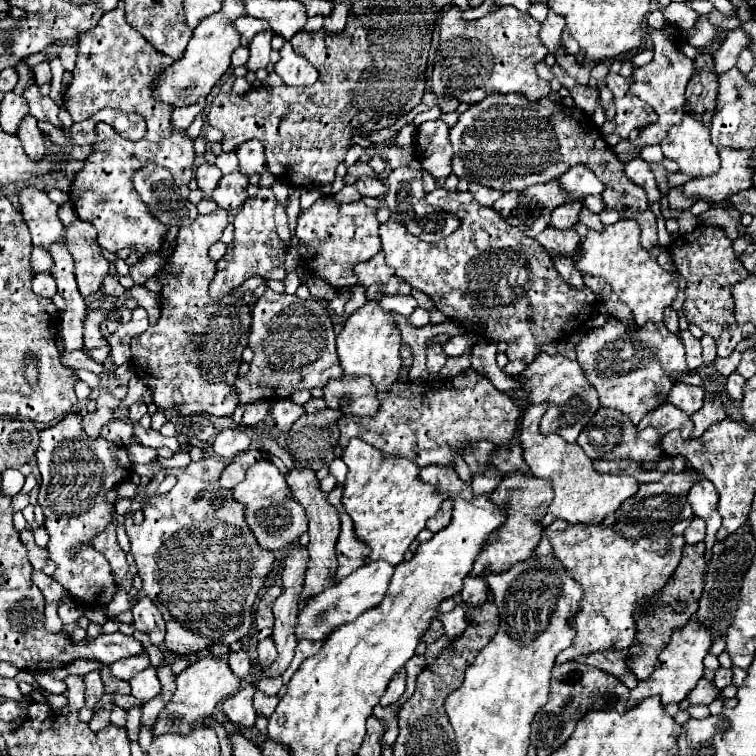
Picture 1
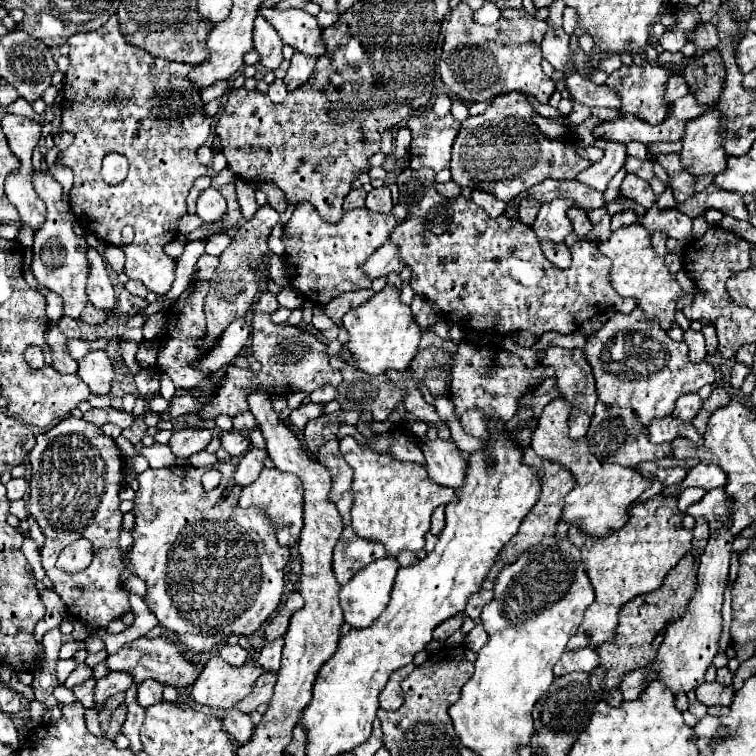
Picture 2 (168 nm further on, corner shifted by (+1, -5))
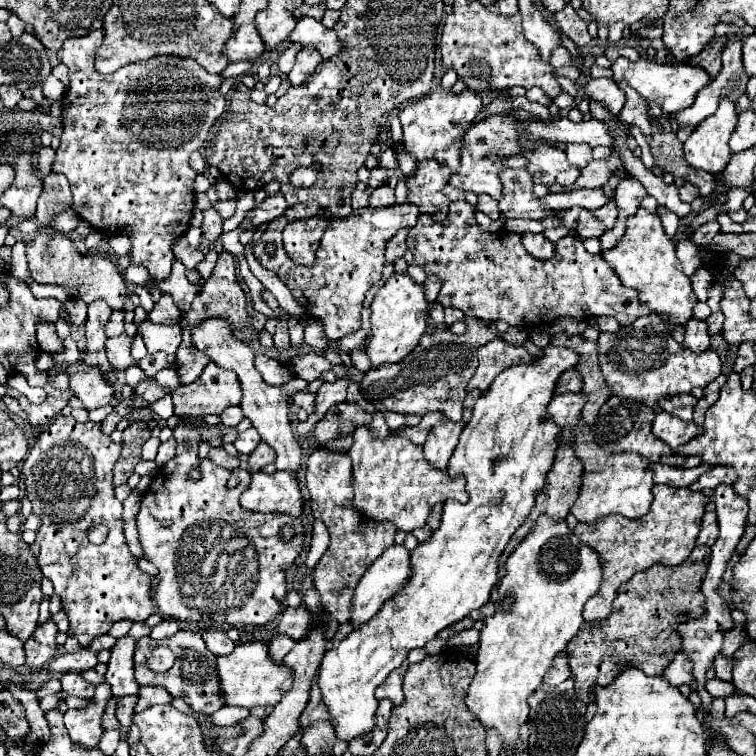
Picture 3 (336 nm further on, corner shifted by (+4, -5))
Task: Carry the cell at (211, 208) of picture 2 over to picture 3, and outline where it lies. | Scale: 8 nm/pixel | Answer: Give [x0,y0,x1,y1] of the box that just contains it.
[202,207,222,247]

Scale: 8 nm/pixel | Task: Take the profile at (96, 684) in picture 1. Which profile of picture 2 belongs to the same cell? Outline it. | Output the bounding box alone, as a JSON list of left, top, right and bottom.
[73,679,95,707]

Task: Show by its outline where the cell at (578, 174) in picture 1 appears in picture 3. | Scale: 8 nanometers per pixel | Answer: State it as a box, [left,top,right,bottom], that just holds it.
[612,57,712,113]

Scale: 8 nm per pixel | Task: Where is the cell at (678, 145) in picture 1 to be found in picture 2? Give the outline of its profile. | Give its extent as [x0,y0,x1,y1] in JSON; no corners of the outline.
[681,109,727,177]

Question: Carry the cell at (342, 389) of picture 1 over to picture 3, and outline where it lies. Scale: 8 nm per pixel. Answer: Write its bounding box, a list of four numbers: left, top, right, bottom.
[360,319,498,421]

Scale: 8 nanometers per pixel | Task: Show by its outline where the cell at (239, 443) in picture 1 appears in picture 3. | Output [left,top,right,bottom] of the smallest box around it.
[234,427,260,453]

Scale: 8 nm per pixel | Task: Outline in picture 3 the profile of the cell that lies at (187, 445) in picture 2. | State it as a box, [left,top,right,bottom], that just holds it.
[156,439,176,467]

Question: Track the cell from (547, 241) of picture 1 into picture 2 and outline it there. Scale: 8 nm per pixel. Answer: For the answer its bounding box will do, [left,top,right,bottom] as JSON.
[531,199,573,243]

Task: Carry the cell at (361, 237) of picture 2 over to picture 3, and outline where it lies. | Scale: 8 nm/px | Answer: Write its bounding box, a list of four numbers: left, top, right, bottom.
[254,203,418,341]

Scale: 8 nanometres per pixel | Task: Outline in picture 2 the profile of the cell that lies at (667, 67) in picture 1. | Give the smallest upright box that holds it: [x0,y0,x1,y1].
[665,73,689,103]

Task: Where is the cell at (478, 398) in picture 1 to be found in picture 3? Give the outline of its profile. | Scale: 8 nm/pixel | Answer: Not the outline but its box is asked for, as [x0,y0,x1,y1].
[468,339,534,391]

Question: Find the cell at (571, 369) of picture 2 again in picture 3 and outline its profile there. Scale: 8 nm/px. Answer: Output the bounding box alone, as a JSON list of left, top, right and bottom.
[552,333,610,423]

